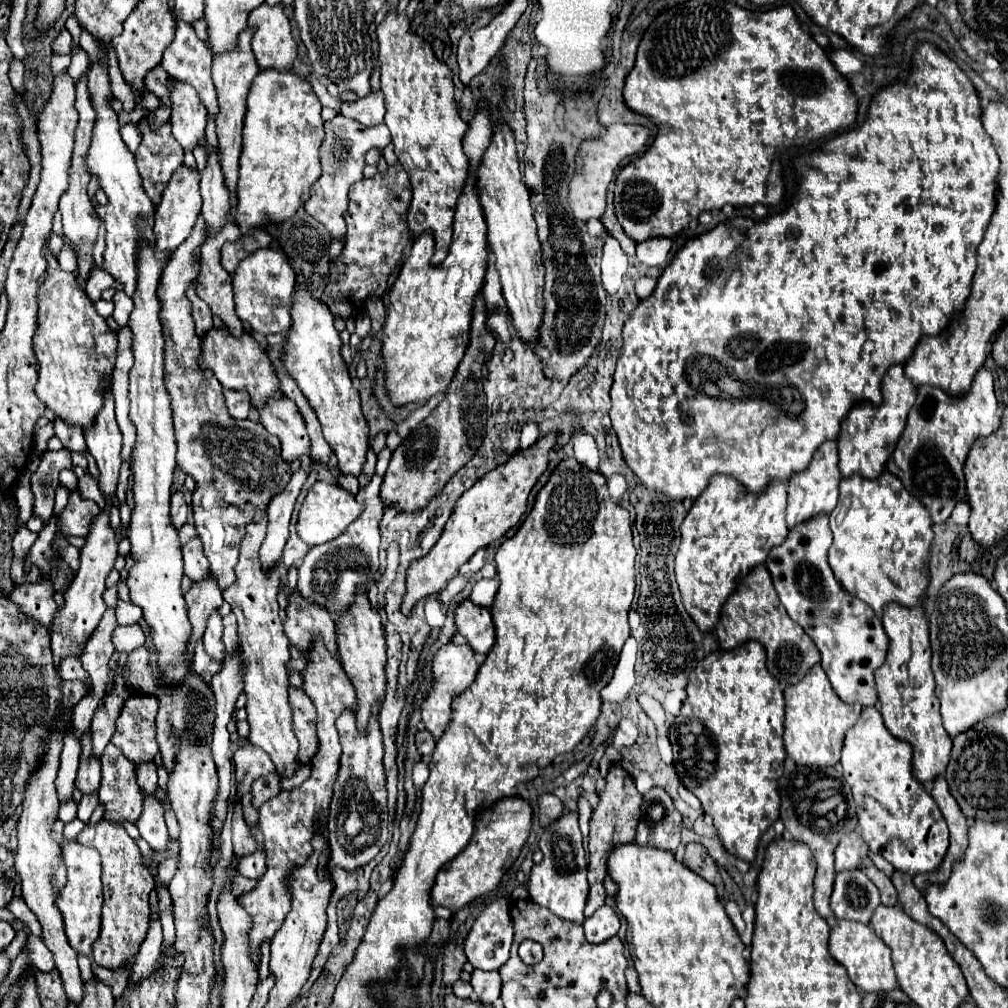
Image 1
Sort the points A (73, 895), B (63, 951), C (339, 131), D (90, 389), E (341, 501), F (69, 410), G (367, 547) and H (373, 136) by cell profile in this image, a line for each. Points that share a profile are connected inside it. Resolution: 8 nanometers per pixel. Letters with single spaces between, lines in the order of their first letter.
A
B
C H
D F
E
G

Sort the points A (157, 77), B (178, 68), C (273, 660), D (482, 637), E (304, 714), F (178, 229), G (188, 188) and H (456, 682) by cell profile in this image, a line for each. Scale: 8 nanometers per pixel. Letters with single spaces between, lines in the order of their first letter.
A
B
C
D
E
F G
H

